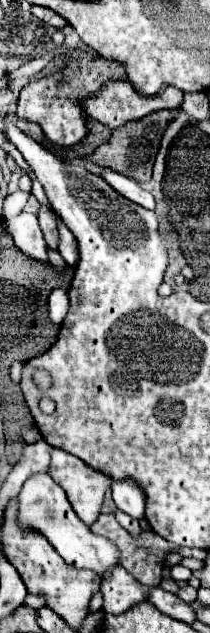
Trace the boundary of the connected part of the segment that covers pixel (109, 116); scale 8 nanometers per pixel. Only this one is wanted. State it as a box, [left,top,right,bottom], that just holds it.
[84,81,184,128]

